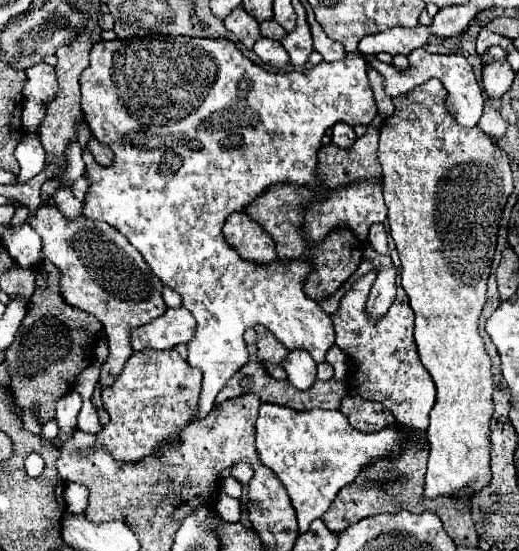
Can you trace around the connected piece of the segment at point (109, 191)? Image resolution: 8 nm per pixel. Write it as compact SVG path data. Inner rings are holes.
M150 34L110 42L100 40L92 46L90 66L80 76L82 114L92 136L114 152L114 160L108 168L100 166L92 154L88 154L88 148L84 148L86 170L92 174L92 190L88 190L84 214L114 226L142 256L144 250L162 250L168 260L168 272L172 270L172 274L160 280L182 296L182 306L186 306L198 322L196 338L188 344L188 364L200 368L204 374L194 418L208 416L214 408L216 394L234 370L240 370L248 362L242 334L246 328L256 326L256 322L266 326L288 350L308 350L314 362L324 362L324 354L334 346L332 320L302 290L308 262L272 262L272 266L242 262L236 250L224 242L222 226L228 214L242 212L264 188L278 182L312 186L316 190L316 200L306 210L306 240L322 240L338 226L350 226L350 230L364 240L372 224L386 220L382 180L362 182L362 186L348 184L338 190L320 190L316 174L316 154L328 128L336 122L346 122L352 127L369 125L378 114L366 72L368 66L362 56L320 62L300 72L270 72L256 66L228 38Z

